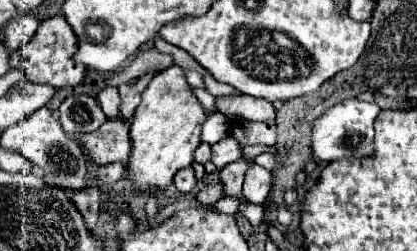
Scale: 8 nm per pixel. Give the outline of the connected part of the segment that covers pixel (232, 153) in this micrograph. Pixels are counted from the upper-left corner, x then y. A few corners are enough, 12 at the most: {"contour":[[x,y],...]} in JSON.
{"contour":[[232,136],[212,146],[216,168],[238,160],[242,148]]}

